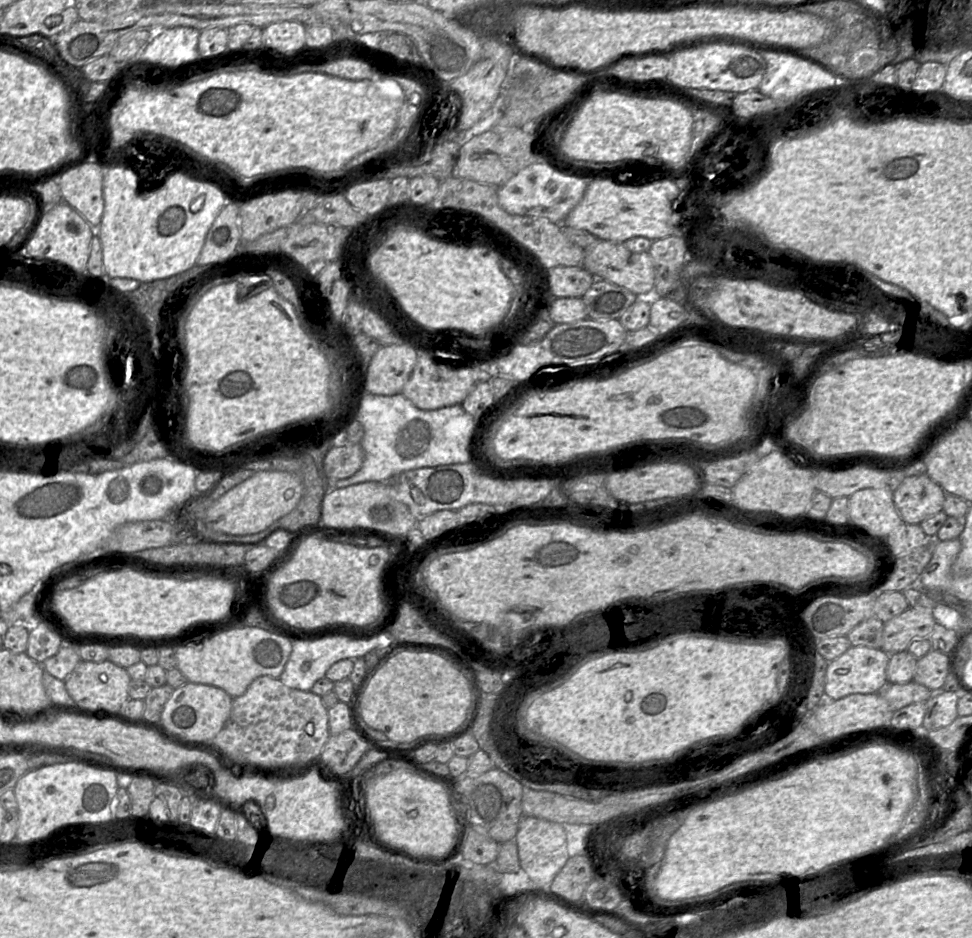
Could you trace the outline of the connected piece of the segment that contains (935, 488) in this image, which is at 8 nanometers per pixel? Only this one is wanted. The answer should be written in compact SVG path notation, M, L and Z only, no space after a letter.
M919 473L893 487L893 502L903 523L920 524L943 511L946 494L926 473Z

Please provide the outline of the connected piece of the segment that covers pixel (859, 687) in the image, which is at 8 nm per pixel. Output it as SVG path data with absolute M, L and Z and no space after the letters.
M851 646L846 652L828 663L825 694L839 700L851 694L880 693L887 686L886 668L890 655L881 649Z

